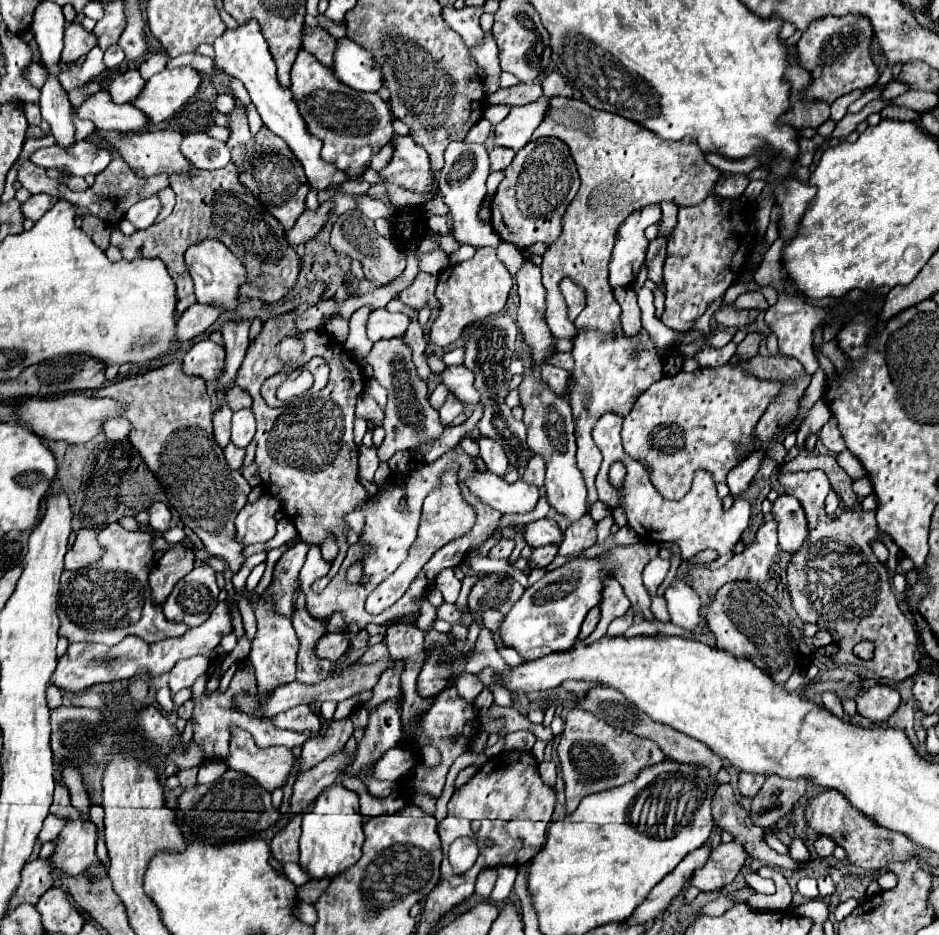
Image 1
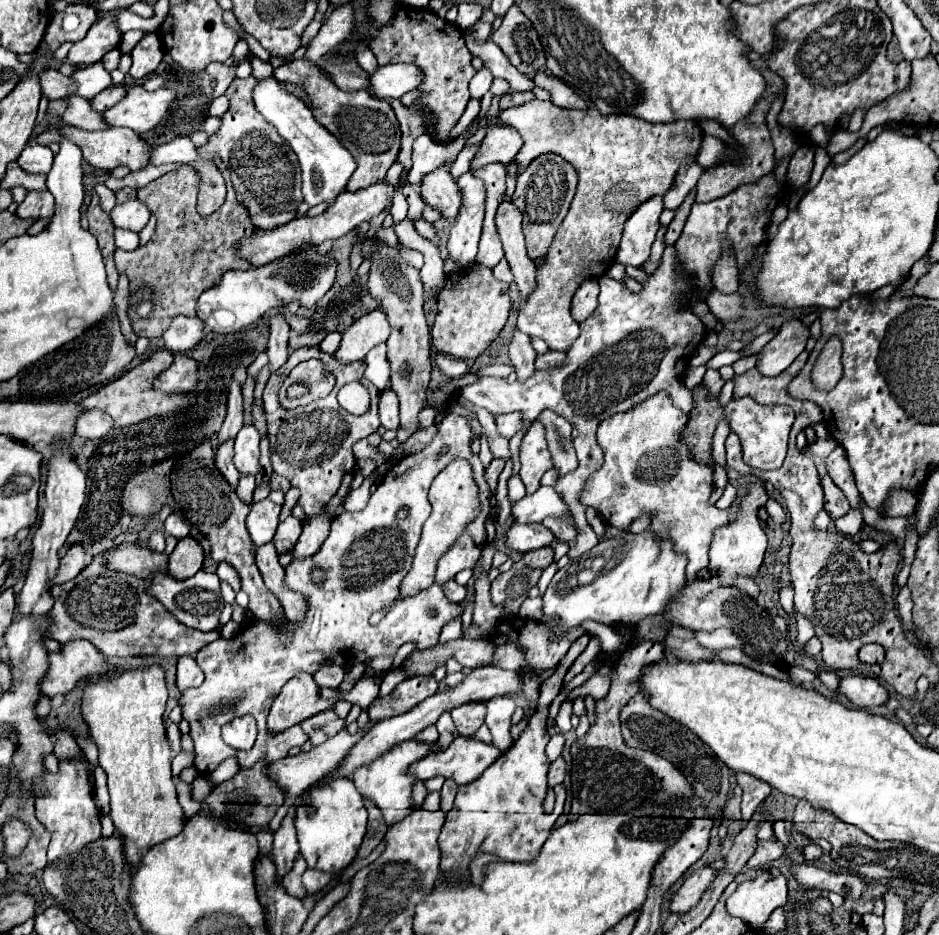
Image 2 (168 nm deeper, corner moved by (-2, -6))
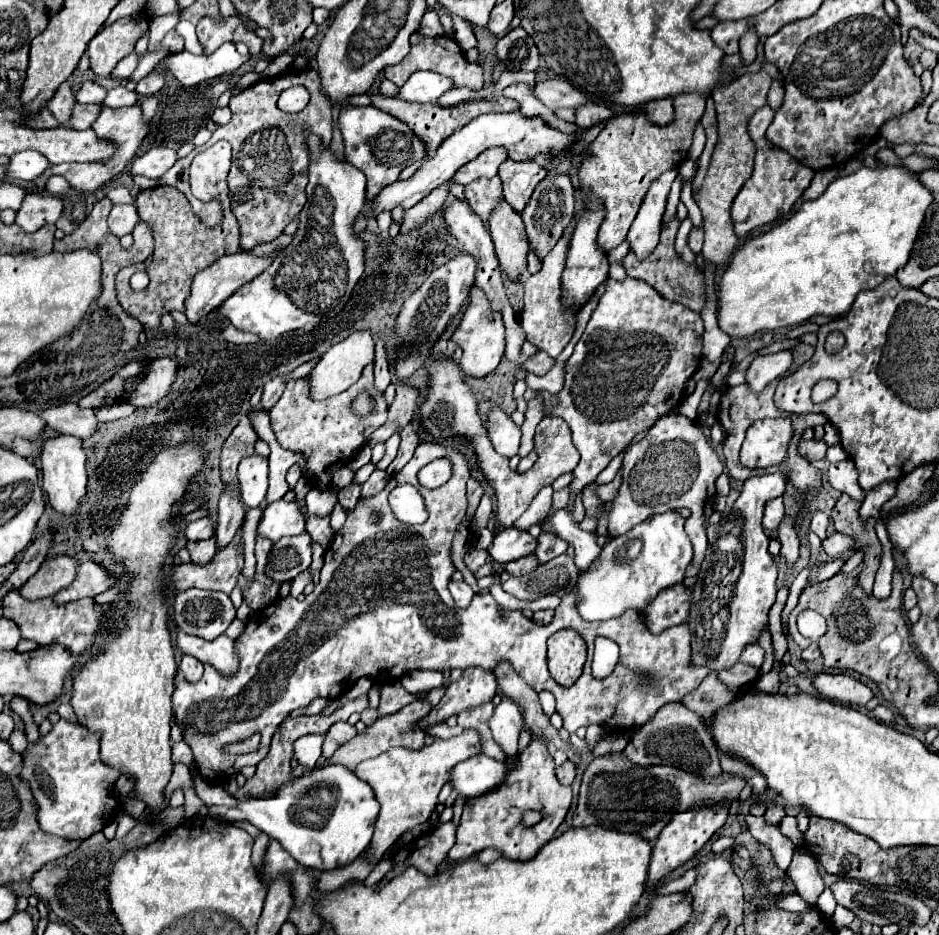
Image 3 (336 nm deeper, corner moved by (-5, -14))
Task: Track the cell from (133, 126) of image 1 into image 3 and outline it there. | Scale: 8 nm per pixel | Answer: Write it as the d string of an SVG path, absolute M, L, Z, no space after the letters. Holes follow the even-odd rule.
M65 82L57 88L55 96L47 102L47 110L51 110L55 114L55 118L59 120L61 126L69 126L73 106L75 106L75 94L73 94L71 86Z

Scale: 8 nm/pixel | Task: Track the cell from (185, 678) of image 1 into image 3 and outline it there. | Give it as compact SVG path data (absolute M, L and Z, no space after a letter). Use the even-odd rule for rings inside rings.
M183 656L179 662L179 670L183 672L183 678L189 682L197 682L203 676L203 664L193 656Z

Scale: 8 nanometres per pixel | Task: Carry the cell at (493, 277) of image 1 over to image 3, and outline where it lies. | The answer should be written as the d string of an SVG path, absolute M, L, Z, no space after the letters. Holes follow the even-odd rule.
M471 286L469 292L469 304L463 310L463 318L457 326L457 330L453 332L451 340L455 342L455 346L459 346L463 350L463 356L459 360L459 366L465 374L469 376L487 376L491 372L495 372L495 368L499 366L503 352L505 352L505 326L503 326L503 316L501 312L491 308L491 302L487 300L487 296L483 294L481 288Z

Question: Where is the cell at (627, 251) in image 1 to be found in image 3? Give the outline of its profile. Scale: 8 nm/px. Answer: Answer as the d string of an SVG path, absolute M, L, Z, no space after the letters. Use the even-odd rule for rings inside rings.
M671 170L671 172L665 172L663 176L659 176L659 180L655 180L655 184L651 184L651 188L645 196L645 202L641 204L639 214L629 228L627 242L631 246L631 252L635 256L639 256L639 260L647 258L653 252L655 244L659 244L661 218L663 218L667 196L669 196L669 190L671 190L671 184L675 178L677 178L677 170Z

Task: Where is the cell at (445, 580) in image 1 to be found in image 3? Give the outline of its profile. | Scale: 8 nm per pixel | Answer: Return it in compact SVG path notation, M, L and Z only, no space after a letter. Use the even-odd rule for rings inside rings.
M453 580L449 582L449 592L451 592L451 596L459 608L467 608L475 596L471 586L467 586L465 582L453 582Z

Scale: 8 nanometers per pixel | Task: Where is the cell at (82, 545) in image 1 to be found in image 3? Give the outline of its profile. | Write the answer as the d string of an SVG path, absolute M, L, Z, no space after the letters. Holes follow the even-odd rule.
M55 556L47 562L43 562L41 568L37 570L37 574L31 576L31 580L27 584L23 584L23 588L19 592L23 592L23 596L27 596L29 600L55 596L59 590L67 588L75 580L77 568L79 568L77 558Z

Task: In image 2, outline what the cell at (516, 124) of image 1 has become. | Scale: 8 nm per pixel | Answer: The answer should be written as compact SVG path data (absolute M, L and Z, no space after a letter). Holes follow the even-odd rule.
M510 126L488 128L476 156L472 158L470 170L478 170L492 162L508 164L516 158L520 148L522 148L522 138L516 132L516 128L510 128Z

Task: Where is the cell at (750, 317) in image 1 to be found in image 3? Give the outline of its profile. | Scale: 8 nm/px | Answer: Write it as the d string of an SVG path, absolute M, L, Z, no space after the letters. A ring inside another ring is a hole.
M673 218L669 222L669 226L661 232L661 242L657 244L657 248L651 252L649 258L645 260L637 260L631 252L625 256L623 260L623 266L627 270L627 274L631 278L637 278L637 280L643 280L647 284L651 284L663 298L667 300L673 300L673 302L681 302L685 304L687 308L695 310L695 312L701 312L705 308L705 276L703 272L697 270L695 264L683 264L679 260L679 256L675 254L675 248L673 248L673 242L675 242L675 234L677 234L677 228L679 228L679 220Z

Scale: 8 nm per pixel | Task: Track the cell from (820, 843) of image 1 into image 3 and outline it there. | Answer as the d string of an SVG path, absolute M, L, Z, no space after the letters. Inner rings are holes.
M795 850L787 876L793 880L799 896L815 906L819 894L825 890L825 884L817 872L815 856L807 850Z

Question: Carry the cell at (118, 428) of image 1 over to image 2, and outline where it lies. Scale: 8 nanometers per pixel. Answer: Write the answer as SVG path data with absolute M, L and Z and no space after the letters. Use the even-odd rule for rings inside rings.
M82 410L76 418L76 436L102 438L110 432L112 418L100 410Z

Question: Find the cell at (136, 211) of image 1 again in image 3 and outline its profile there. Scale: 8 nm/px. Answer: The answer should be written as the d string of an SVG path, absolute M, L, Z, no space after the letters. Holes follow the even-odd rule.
M113 206L109 214L109 230L119 238L131 234L137 222L139 222L139 214L135 206Z

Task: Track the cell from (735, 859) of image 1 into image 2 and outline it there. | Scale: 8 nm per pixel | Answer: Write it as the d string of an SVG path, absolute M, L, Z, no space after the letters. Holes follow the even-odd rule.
M702 866L702 868L696 868L692 870L682 886L672 894L672 900L670 900L670 912L672 914L684 914L688 912L702 896L702 892L712 884L716 876L716 870L710 868L710 866Z

